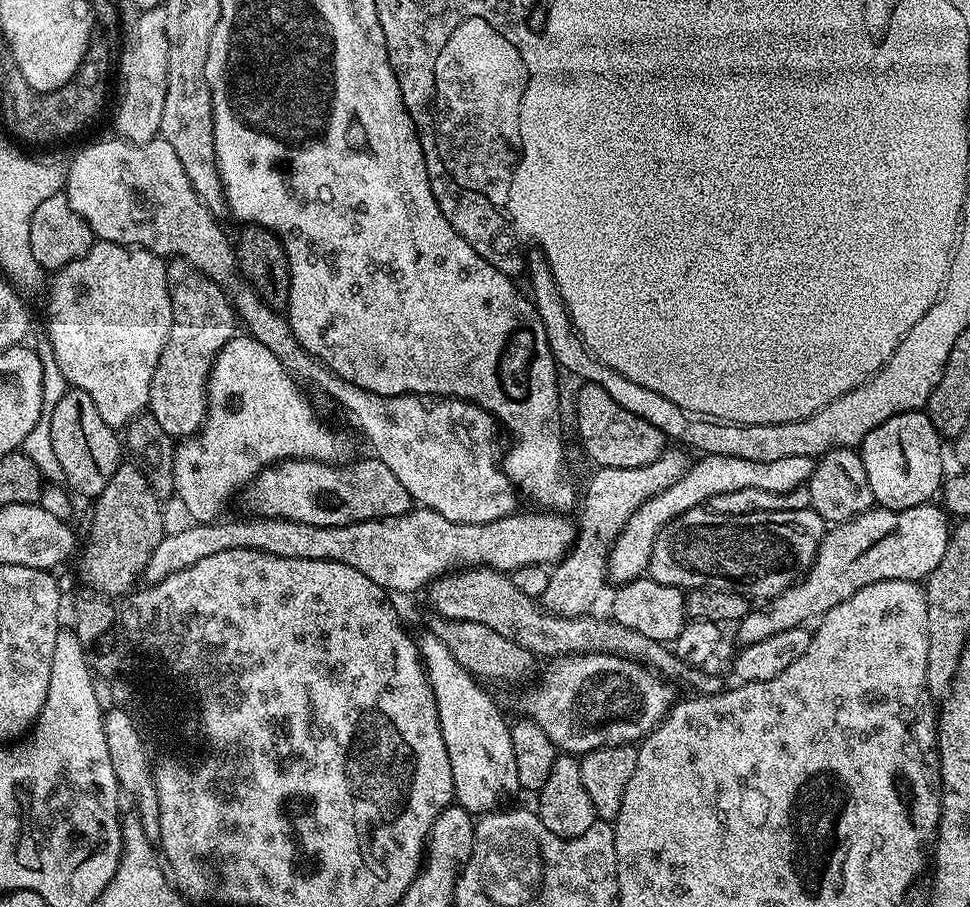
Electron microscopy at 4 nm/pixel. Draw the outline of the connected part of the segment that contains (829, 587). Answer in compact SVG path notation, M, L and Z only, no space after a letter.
M929 502L894 511L873 507L844 524L829 527L808 571L782 594L763 606L753 607L738 621L736 636L741 645L762 642L774 634L823 618L834 606L846 602L858 590L883 580L923 581L942 562L950 535L950 516L943 507Z

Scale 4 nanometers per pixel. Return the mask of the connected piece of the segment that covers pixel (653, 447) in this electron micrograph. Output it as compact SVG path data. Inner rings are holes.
M587 382L579 385L581 388L576 392L576 430L580 434L580 442L585 452L593 460L593 465L601 468L629 468L630 466L646 466L654 462L664 453L666 437L658 426L652 426L646 422L646 418L638 418L638 414L630 414L630 410L624 410L600 384Z

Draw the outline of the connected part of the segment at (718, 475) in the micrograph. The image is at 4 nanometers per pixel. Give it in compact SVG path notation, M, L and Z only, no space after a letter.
M704 454L696 459L689 463L686 474L682 474L674 486L662 490L662 494L654 494L654 498L642 502L642 506L630 514L630 522L626 522L626 526L617 534L608 552L608 580L614 582L613 585L629 584L647 573L650 554L654 554L654 542L665 524L674 517L691 508L707 505L714 494L730 494L734 490L767 490L770 494L786 494L795 488L805 487L814 474L817 461L817 457L807 456L753 462L751 458L730 458L730 454Z

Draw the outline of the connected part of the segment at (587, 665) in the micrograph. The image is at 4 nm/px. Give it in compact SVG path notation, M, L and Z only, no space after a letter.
M578 652L570 656L555 657L549 664L552 665L545 670L544 677L533 686L532 693L525 698L524 708L528 711L525 712L527 719L536 720L538 726L542 726L542 730L546 730L546 734L550 734L550 742L554 742L557 749L564 754L583 754L586 752L593 752L599 748L609 748L615 744L635 745L654 731L656 725L668 715L668 710L674 703L671 690L664 685L667 683L665 683L653 669L623 654L613 654L611 652Z

